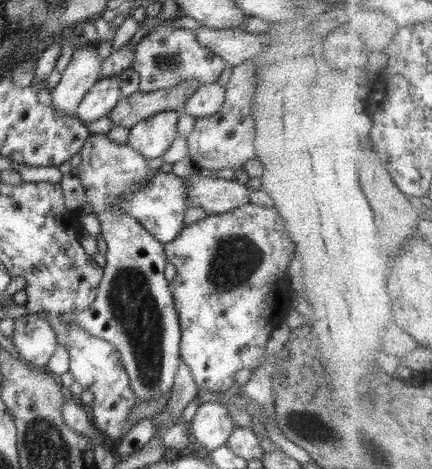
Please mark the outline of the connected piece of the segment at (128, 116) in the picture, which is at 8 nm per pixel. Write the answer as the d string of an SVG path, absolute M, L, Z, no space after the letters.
M188 80L167 90L152 93L134 92L129 96L123 96L108 117L111 119L112 126L124 126L130 129L140 120L158 112L177 111L183 108L184 102L198 88L196 80Z

